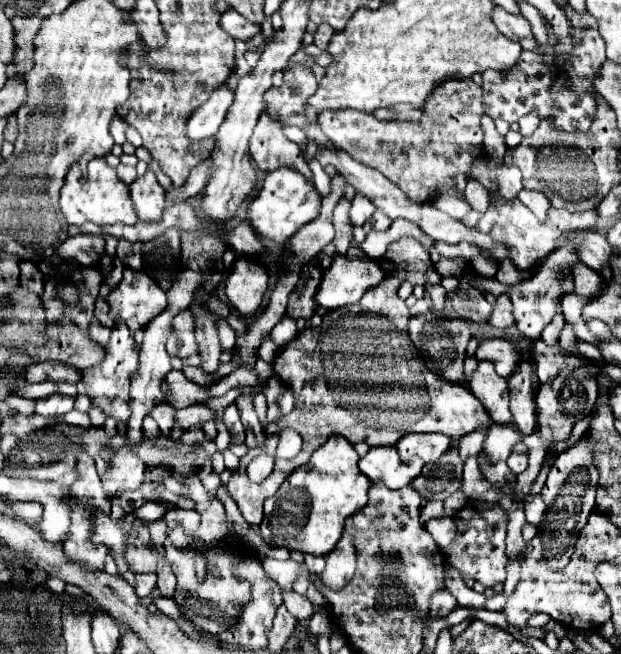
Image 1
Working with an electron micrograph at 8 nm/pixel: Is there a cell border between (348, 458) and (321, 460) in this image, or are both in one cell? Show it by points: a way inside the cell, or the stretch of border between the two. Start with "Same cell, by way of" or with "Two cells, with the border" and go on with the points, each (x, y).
Same cell, by way of (335, 463)

